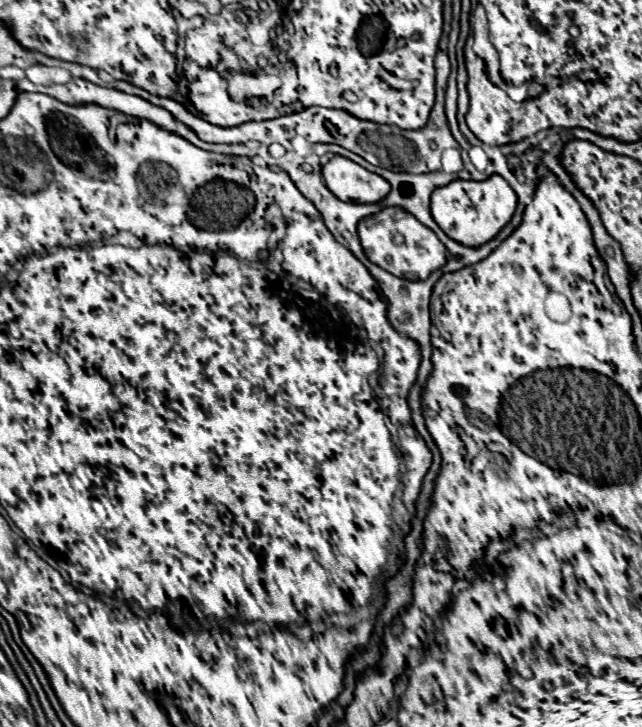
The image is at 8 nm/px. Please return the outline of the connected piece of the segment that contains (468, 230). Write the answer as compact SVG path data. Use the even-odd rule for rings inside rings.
M488 177L486 181L462 181L456 179L446 187L440 187L432 193L432 217L440 225L440 229L454 241L468 245L468 247L480 247L488 243L508 221L512 219L516 211L516 193L512 193L512 187L504 177Z

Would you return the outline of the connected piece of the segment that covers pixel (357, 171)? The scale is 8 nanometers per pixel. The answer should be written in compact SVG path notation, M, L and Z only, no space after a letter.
M334 155L322 167L322 175L324 175L326 187L340 201L376 203L376 201L382 201L392 189L390 183L384 181L380 175L370 173L368 169L340 155Z

